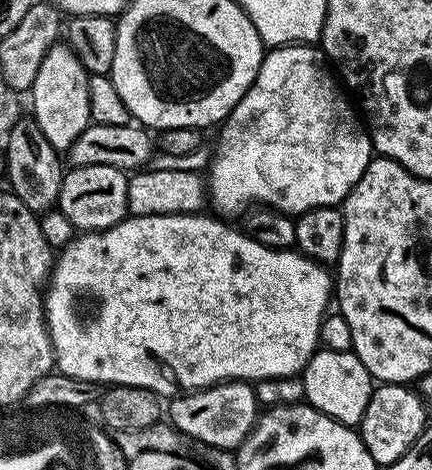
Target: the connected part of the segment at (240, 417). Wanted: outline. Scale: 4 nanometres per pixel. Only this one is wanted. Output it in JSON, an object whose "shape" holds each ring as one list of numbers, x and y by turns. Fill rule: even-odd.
{"shape":[[223,381,220,385,209,385,205,389,194,389,170,400,167,417,181,433,202,446,210,445,220,449,236,451,247,439,249,432,257,425,259,406,253,385,247,381]]}

